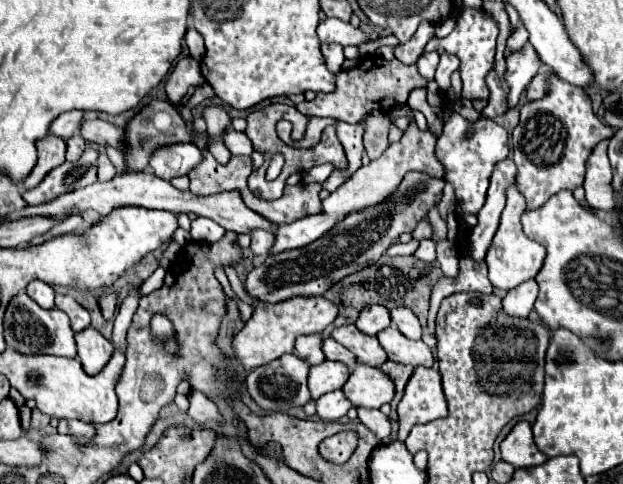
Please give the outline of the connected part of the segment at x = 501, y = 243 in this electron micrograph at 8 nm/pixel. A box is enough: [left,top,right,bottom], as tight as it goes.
[486,186,546,290]

